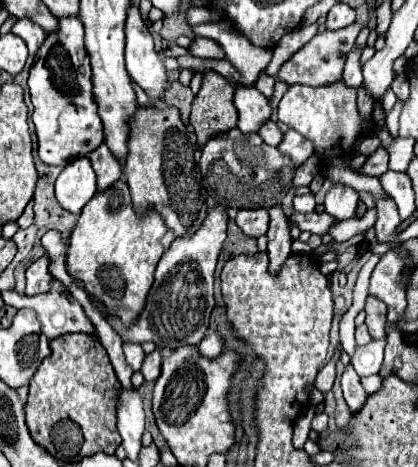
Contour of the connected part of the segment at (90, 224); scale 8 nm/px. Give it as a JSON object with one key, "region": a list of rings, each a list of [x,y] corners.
{"region":[[[118,180],[112,188],[94,194],[94,198],[82,208],[66,254],[68,272],[72,278],[84,282],[84,290],[88,294],[104,302],[108,316],[120,316],[124,324],[130,324],[140,314],[152,286],[154,270],[164,254],[164,246],[160,242],[164,234],[166,224],[162,216],[154,208],[148,208],[144,214],[136,214],[130,204],[128,184]]]}

